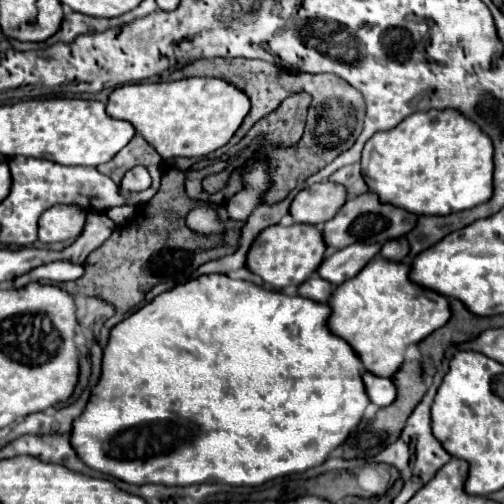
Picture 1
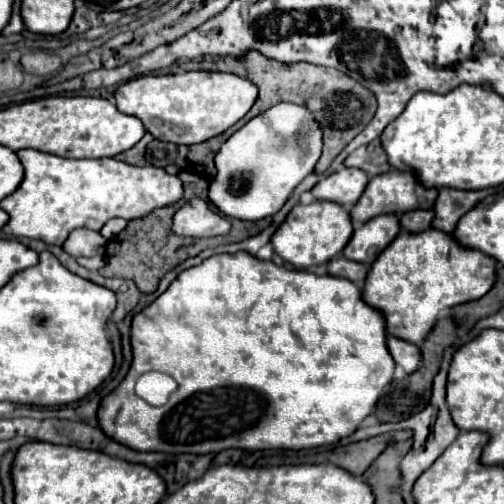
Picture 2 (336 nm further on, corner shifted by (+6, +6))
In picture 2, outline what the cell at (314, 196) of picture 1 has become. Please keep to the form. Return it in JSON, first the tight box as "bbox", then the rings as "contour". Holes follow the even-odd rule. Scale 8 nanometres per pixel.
{"bbox":[312,168,368,208],"contour":[[[342,168],[326,178],[322,178],[314,188],[312,194],[316,200],[336,202],[344,208],[352,208],[352,204],[360,198],[368,184],[368,174],[358,168]]]}

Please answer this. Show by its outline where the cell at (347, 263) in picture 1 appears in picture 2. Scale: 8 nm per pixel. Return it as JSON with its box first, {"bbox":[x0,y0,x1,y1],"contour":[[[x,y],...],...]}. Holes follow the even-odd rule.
{"bbox":[342,216,400,266],"contour":[[[390,216],[372,218],[370,222],[356,226],[350,242],[342,250],[342,256],[352,262],[362,262],[370,266],[374,262],[374,248],[378,256],[394,240],[398,232],[400,232],[400,224],[396,218]]]}

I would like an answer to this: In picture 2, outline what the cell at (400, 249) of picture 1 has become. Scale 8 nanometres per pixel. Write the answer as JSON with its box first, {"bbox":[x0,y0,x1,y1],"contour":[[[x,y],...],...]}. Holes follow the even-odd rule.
{"bbox":[400,210,432,234],"contour":[[[414,210],[410,214],[404,214],[400,218],[400,226],[412,234],[418,234],[418,232],[424,232],[430,228],[432,224],[432,210]]]}

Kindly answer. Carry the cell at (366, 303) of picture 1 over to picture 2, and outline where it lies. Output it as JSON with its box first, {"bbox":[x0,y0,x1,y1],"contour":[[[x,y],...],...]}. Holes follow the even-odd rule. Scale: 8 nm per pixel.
{"bbox":[362,228,496,344],"contour":[[[434,228],[420,234],[402,230],[370,266],[362,286],[362,300],[382,312],[388,334],[410,344],[420,344],[440,310],[478,300],[492,288],[496,280],[494,268],[496,262],[490,256],[458,246],[450,234]]]}

